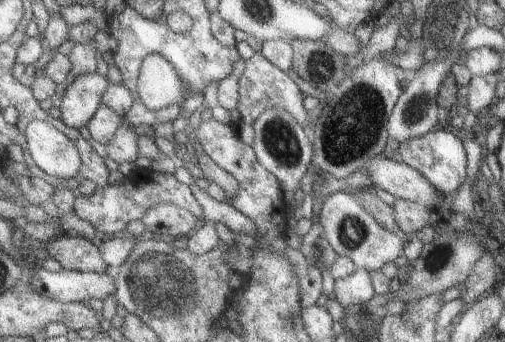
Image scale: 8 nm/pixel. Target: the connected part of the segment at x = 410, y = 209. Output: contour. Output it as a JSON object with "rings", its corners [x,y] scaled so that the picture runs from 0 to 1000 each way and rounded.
{"rings":[[[784,582],[776,605],[792,681],[824,681],[861,643],[857,614],[830,591]]]}

